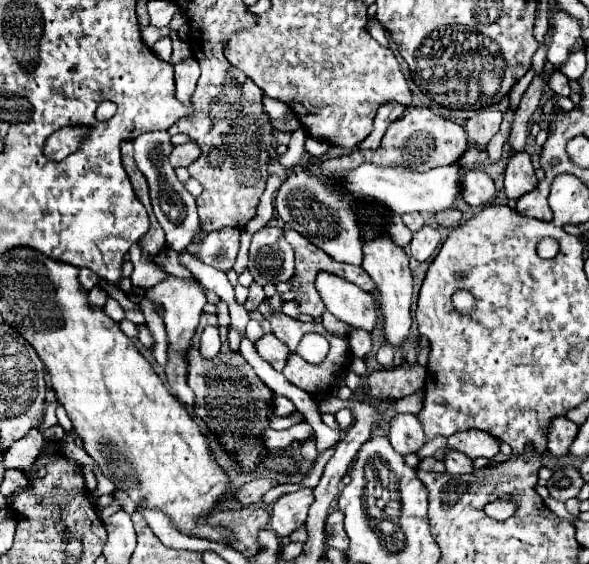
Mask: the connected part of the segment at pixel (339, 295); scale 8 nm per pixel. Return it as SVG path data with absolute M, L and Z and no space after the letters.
M318 272L316 276L316 290L326 306L338 320L354 326L370 330L378 318L378 310L374 298L360 290L356 284L328 272Z

